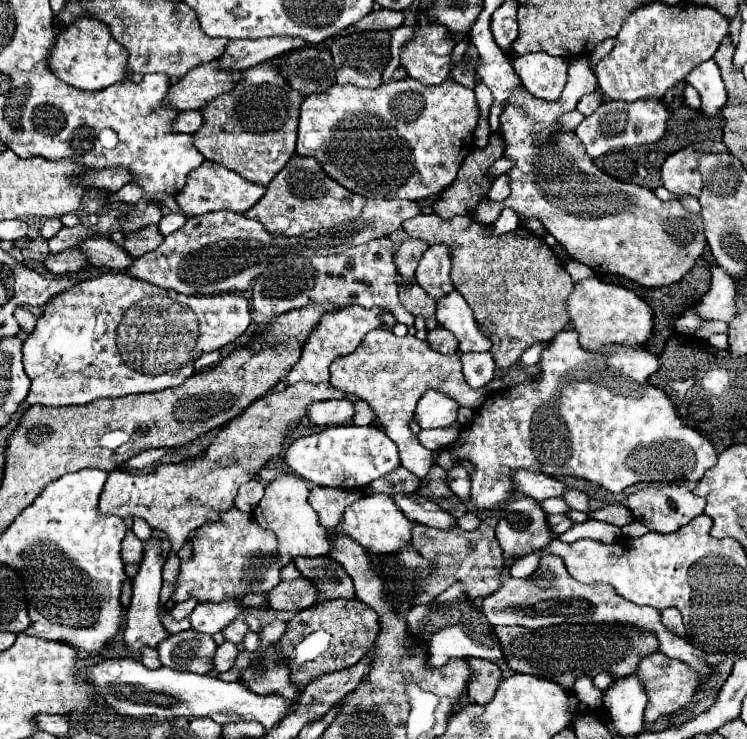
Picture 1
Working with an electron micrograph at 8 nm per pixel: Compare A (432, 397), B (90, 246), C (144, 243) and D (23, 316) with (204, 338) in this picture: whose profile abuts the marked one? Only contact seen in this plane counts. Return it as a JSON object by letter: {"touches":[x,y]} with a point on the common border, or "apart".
{"A":"apart","B":{"touches":[118,271]},"C":"apart","D":{"touches":[34,328]}}

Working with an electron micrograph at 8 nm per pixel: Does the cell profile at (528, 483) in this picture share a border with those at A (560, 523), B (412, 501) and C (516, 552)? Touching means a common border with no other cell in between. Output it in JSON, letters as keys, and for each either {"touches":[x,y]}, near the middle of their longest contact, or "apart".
{"A":"apart","B":"apart","C":{"touches":[529,496]}}

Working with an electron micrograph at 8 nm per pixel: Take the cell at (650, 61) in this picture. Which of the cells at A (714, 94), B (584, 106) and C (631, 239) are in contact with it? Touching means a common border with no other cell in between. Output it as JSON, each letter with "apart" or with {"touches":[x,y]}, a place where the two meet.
{"A":{"touches":[696,66]},"B":{"touches":[602,94]},"C":{"touches":[596,78]}}

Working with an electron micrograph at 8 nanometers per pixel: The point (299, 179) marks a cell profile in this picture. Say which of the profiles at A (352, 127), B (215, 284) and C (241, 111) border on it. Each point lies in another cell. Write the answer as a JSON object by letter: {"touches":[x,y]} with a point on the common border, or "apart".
{"A":{"touches":[330,176]},"B":{"touches":[302,232]},"C":{"touches":[279,171]}}

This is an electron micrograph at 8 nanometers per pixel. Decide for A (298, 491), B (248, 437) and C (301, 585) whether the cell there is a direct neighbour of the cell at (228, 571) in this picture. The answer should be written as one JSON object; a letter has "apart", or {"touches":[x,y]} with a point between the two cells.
{"A":{"touches":[272,533]},"B":{"touches":[216,520]},"C":{"touches":[278,582]}}

